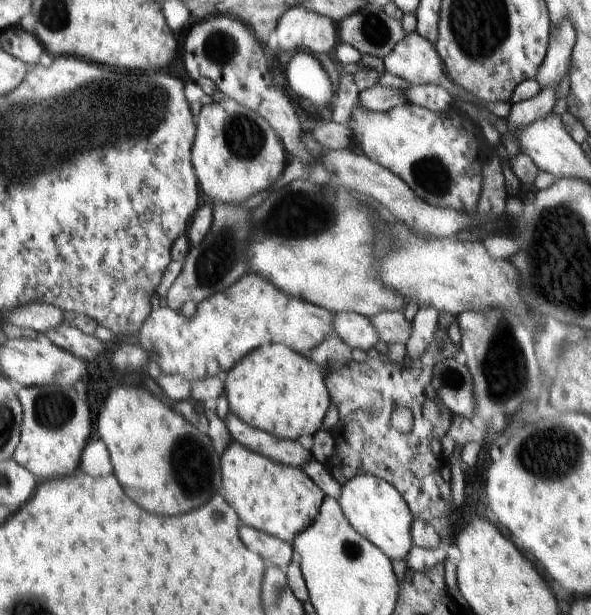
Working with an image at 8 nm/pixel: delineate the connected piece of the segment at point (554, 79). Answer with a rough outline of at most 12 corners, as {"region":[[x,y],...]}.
{"region":[[565,19],[550,29],[536,78],[558,85],[568,73],[575,31]]}

